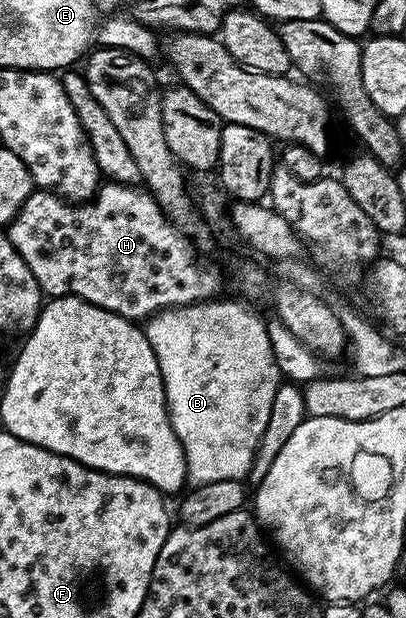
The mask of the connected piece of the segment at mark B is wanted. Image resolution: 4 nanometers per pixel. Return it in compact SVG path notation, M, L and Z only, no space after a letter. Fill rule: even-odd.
M227 297L217 301L199 301L186 307L169 307L167 311L157 311L155 315L145 320L144 330L152 345L152 353L156 353L156 361L160 365L160 373L166 390L166 408L172 421L172 429L180 441L186 454L186 477L191 488L208 485L212 481L228 481L229 479L245 480L254 463L254 454L260 445L260 437L268 425L268 413L272 413L272 397L276 397L276 389L283 382L282 371L276 365L276 357L272 353L270 328L267 320L262 320L254 311L249 311L242 303L233 303Z

